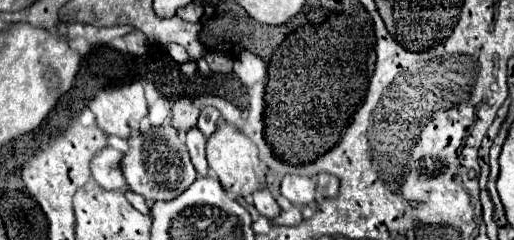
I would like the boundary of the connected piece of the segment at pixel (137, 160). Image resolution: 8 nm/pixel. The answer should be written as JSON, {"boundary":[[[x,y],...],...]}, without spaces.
{"boundary":[[[155,126],[147,132],[137,132],[127,138],[129,150],[121,160],[121,170],[127,180],[129,190],[141,194],[145,200],[173,200],[183,194],[197,178],[191,164],[189,150],[173,126]]]}

